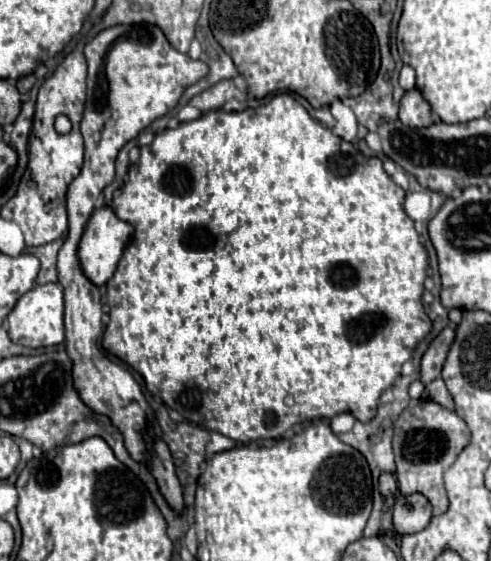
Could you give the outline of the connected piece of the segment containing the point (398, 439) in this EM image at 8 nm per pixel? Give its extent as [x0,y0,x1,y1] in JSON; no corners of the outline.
[394,401,470,515]

